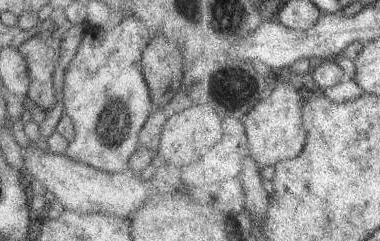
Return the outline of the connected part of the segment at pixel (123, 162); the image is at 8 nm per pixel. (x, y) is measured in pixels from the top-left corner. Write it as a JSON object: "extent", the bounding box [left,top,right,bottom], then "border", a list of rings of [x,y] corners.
{"extent":[62,18,154,173],"border":[[[121,18],[110,30],[90,29],[82,36],[76,54],[69,61],[63,72],[62,106],[63,114],[72,120],[74,138],[68,140],[64,154],[73,161],[78,161],[96,170],[119,173],[130,169],[130,156],[140,146],[138,134],[146,118],[154,107],[151,104],[147,84],[142,71],[142,50],[146,48],[150,35],[143,21],[134,18]]]}

